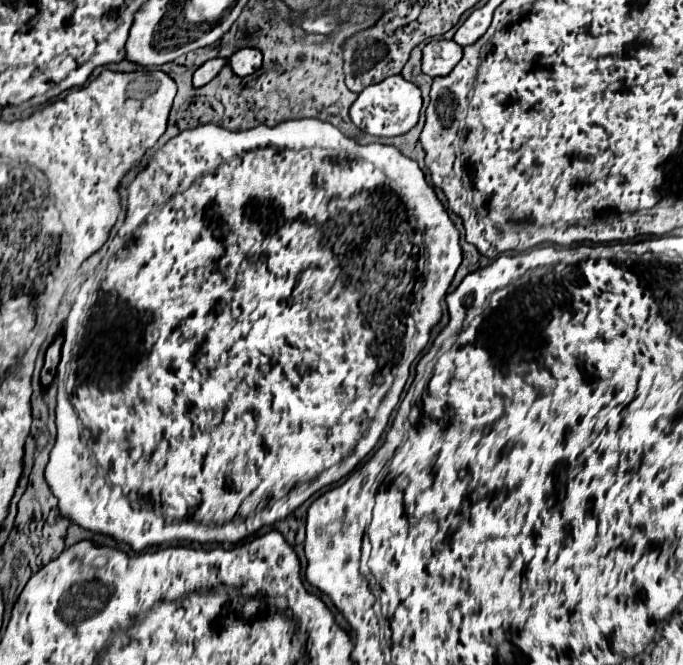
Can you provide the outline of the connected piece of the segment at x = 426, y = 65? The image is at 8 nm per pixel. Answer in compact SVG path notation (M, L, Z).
M430 40L422 50L422 72L428 76L448 74L462 58L462 46L454 40Z

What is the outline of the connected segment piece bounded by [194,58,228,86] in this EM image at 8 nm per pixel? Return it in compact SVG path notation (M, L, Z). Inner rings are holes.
M212 58L212 60L204 62L204 64L194 72L194 86L204 86L204 84L208 84L226 64L228 64L228 58Z

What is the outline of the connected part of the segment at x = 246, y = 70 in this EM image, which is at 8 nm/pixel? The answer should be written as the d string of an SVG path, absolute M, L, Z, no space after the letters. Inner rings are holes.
M240 48L230 56L230 68L238 76L248 76L254 70L258 70L262 64L262 52L256 48Z

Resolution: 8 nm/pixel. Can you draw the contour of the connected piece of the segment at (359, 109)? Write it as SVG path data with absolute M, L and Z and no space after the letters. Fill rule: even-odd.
M398 74L398 76L390 76L378 84L370 86L370 88L364 88L360 92L360 96L356 98L356 102L350 106L350 120L362 132L368 132L368 134L380 136L380 138L392 138L392 136L406 134L418 122L420 108L422 108L420 88L412 82L408 82L402 74Z

